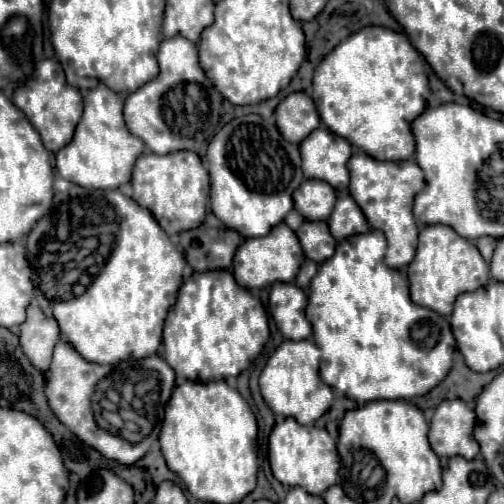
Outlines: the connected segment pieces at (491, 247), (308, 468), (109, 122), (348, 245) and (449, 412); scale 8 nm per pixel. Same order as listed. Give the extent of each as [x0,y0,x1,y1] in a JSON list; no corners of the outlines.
[[475,237,497,261],[269,417,339,495],[55,85,145,189],[305,231,457,403],[429,399,479,459]]

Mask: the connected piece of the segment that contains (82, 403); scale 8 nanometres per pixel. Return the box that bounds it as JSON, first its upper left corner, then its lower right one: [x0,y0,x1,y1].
[45,341,157,465]

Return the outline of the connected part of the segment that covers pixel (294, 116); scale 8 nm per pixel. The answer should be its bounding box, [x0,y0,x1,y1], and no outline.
[275,93,321,145]

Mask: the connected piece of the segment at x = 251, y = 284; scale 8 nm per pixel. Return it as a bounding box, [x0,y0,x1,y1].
[233,223,305,289]

